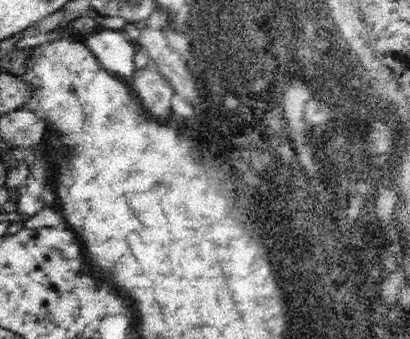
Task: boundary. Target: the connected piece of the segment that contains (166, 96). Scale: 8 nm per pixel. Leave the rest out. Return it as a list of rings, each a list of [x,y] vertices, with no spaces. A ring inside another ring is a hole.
[[[148,63],[143,70],[138,70],[134,74],[131,89],[138,95],[148,115],[152,115],[154,119],[168,119],[174,112],[172,101],[175,98],[168,85],[169,82],[162,79],[162,75],[156,71],[156,66]]]

